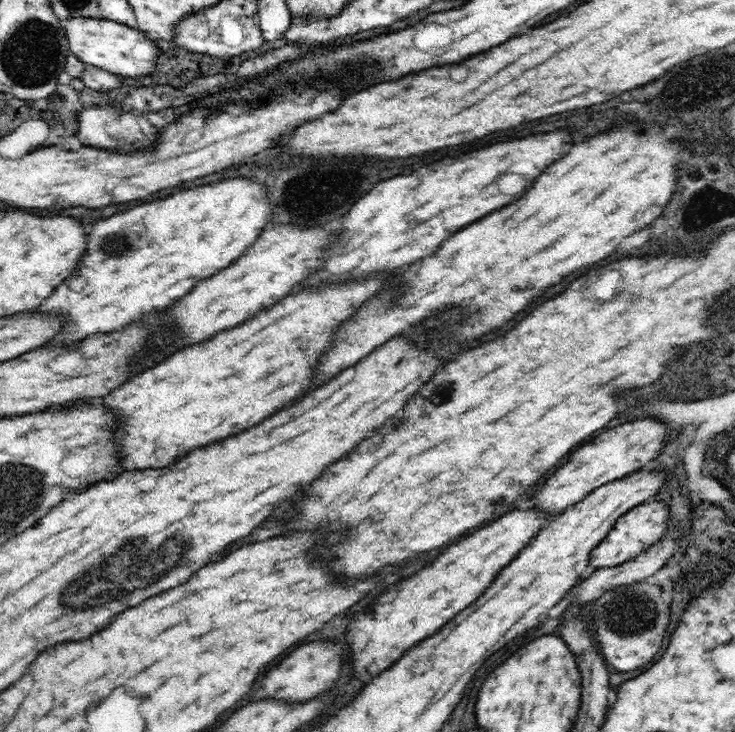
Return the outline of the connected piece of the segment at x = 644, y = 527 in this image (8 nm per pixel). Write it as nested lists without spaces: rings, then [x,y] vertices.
[[[651,499],[634,506],[632,510],[628,510],[626,514],[622,514],[618,518],[614,528],[610,530],[606,538],[590,552],[590,566],[593,566],[595,569],[601,569],[618,566],[633,559],[637,554],[644,552],[649,546],[664,538],[664,534],[668,530],[668,520],[668,505],[664,501]]]

